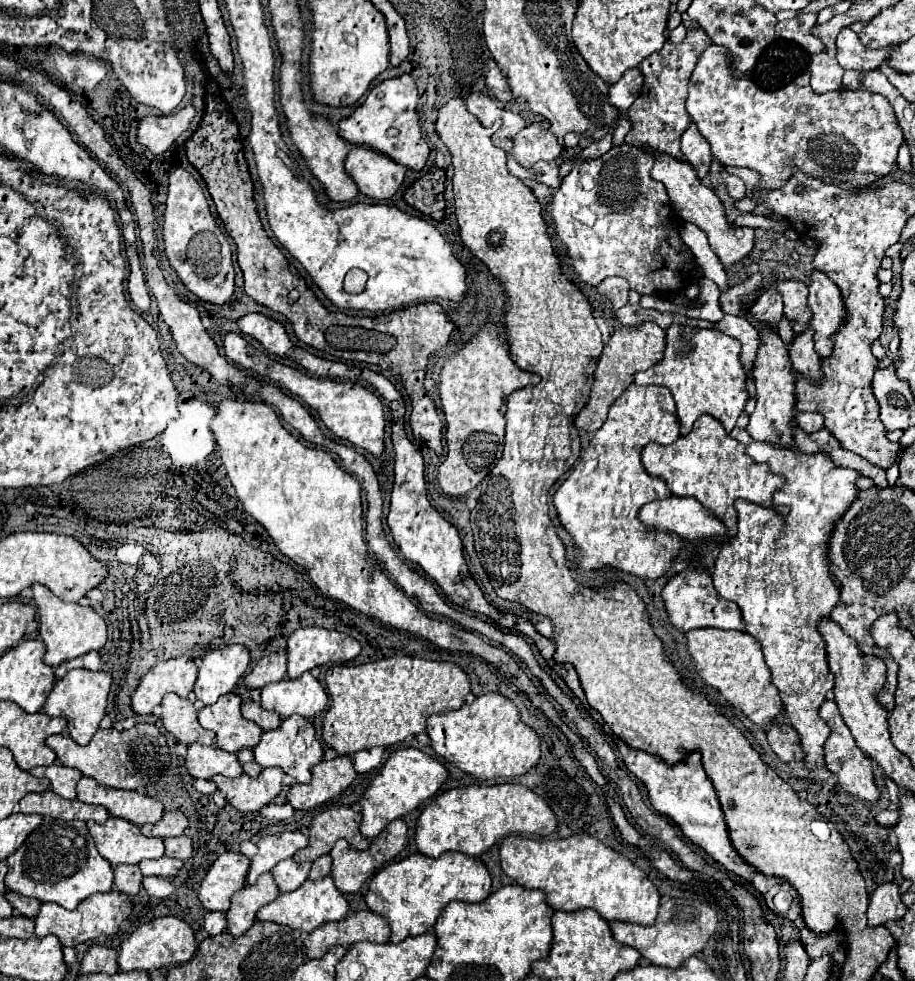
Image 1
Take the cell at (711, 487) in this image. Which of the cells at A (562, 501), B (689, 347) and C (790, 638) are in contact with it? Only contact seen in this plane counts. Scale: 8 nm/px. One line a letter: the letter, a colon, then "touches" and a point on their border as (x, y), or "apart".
A: touches (645, 467)
B: touches (713, 416)
C: touches (750, 500)

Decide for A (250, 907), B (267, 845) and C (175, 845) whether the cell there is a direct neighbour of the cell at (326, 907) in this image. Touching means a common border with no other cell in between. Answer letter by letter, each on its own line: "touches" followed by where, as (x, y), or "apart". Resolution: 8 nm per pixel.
A: touches (267, 904)
B: apart
C: apart

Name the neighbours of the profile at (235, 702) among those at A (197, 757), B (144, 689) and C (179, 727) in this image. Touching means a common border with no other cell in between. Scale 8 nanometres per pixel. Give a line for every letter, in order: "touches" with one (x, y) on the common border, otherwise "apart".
A: touches (225, 749)
B: apart
C: touches (205, 727)

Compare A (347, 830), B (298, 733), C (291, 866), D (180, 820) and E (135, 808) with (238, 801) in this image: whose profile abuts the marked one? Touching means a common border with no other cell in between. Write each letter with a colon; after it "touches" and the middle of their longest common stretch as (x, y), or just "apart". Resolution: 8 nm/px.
A: apart
B: touches (276, 766)
C: apart
D: apart
E: apart

